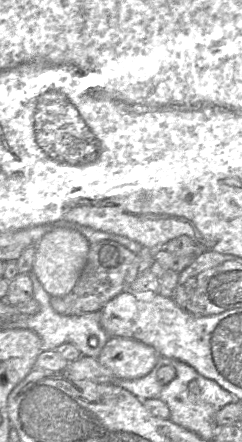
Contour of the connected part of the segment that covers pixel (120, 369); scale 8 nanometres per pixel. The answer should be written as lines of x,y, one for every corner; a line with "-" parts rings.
111,337
103,347
98,362
120,379
132,380
153,370
161,355
152,346
135,339

